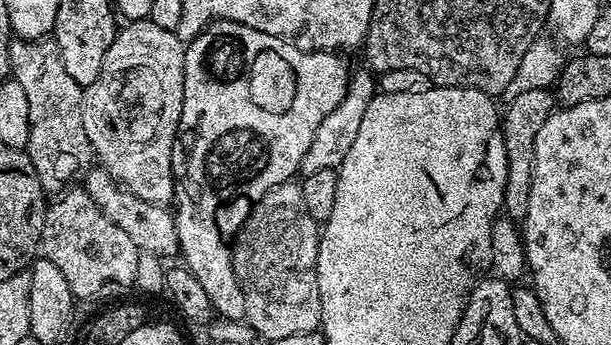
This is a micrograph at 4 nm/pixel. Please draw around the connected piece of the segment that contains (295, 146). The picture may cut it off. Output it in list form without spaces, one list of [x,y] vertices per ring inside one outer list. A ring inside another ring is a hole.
[[[219,18],[210,23],[206,29],[201,30],[186,46],[186,63],[184,64],[184,108],[178,125],[178,136],[174,140],[174,181],[176,183],[176,207],[173,211],[174,223],[178,225],[178,240],[180,243],[180,258],[187,270],[200,280],[204,292],[208,296],[211,306],[218,302],[213,313],[219,319],[224,319],[228,314],[228,321],[241,322],[238,314],[246,317],[246,305],[244,304],[244,292],[236,280],[234,271],[234,256],[227,238],[242,229],[242,225],[248,220],[250,211],[255,202],[259,202],[267,192],[280,184],[291,181],[302,168],[304,152],[312,145],[312,136],[316,136],[316,128],[324,124],[324,116],[340,104],[346,95],[346,86],[350,82],[351,67],[346,67],[346,62],[341,53],[328,50],[301,50],[293,41],[276,36],[268,36],[268,32],[260,32],[256,28],[248,28],[248,24],[230,22],[226,18]]]

